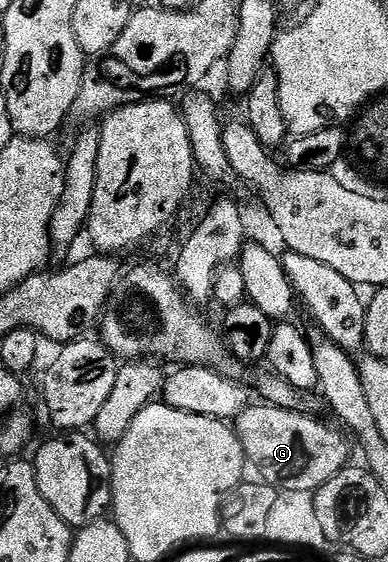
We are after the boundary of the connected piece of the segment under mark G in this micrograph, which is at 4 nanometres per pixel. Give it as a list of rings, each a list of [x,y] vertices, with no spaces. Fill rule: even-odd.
[[[250,403],[244,411],[235,418],[235,432],[245,452],[245,460],[262,473],[264,484],[274,489],[287,491],[301,491],[314,494],[331,480],[336,473],[341,472],[350,464],[349,441],[340,433],[340,428],[332,429],[325,421],[316,421],[308,417],[305,411],[284,409],[278,405],[268,403]]]

